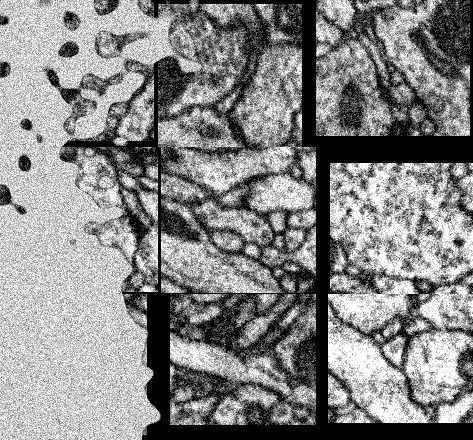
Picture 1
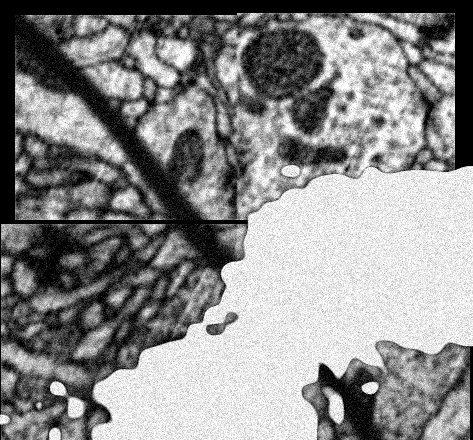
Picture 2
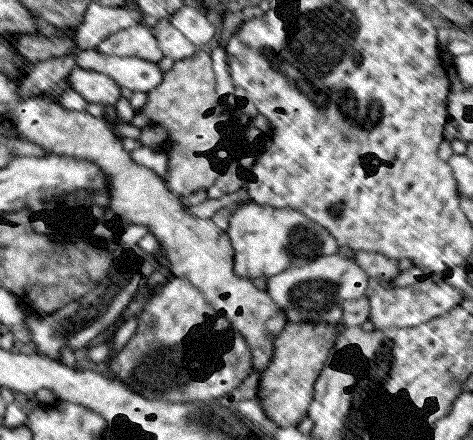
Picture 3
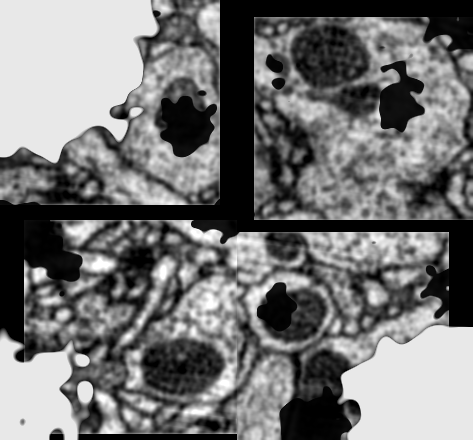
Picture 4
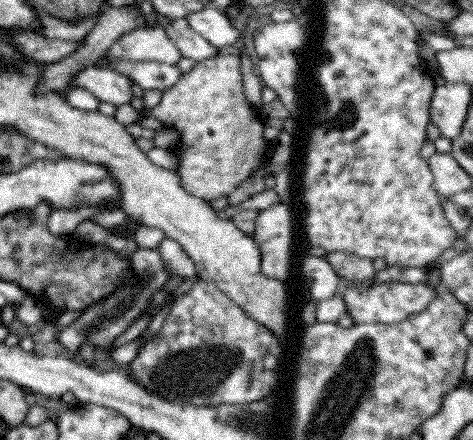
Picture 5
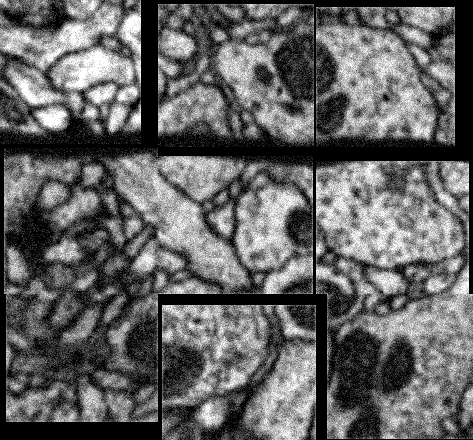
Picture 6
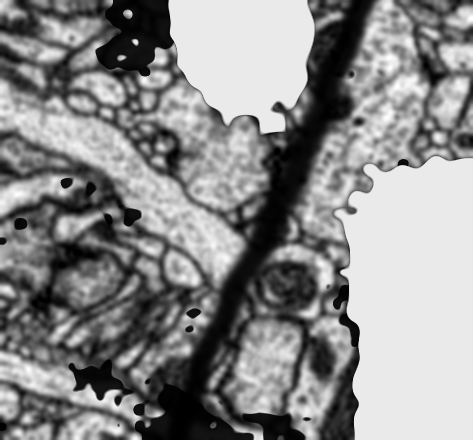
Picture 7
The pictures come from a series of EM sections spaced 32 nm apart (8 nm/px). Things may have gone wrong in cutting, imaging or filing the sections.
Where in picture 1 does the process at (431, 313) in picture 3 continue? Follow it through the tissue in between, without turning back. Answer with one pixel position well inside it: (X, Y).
(99, 1)

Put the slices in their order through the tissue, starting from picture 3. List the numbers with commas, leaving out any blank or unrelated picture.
3, 5, 7, 1, 2, 6, 4

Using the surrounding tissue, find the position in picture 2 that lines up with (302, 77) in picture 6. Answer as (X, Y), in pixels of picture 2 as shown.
(269, 73)

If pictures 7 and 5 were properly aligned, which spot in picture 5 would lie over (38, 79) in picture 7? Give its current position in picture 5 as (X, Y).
(36, 74)

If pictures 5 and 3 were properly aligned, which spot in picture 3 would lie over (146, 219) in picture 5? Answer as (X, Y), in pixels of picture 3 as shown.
(128, 217)

